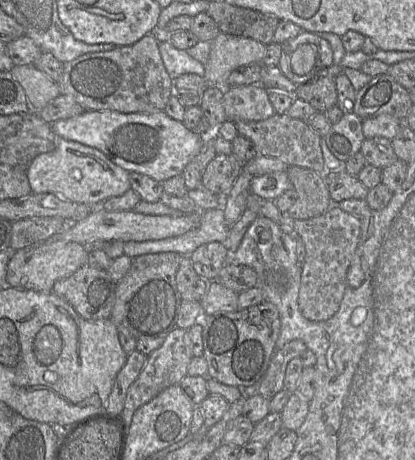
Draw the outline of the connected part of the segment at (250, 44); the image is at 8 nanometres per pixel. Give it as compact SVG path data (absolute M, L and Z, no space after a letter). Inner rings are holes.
M219 33L211 41L211 49L204 64L208 85L226 87L230 73L243 65L260 64L266 46L251 38Z

